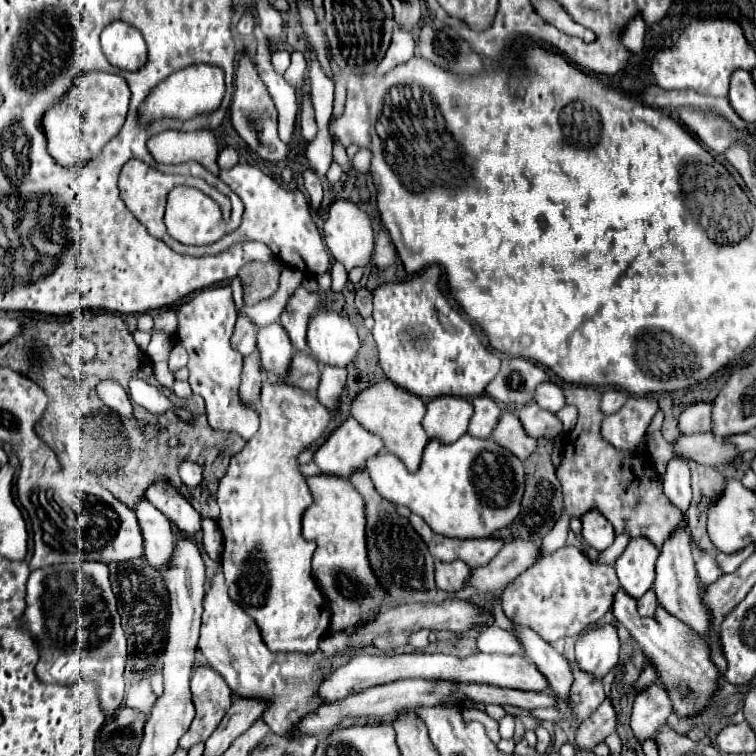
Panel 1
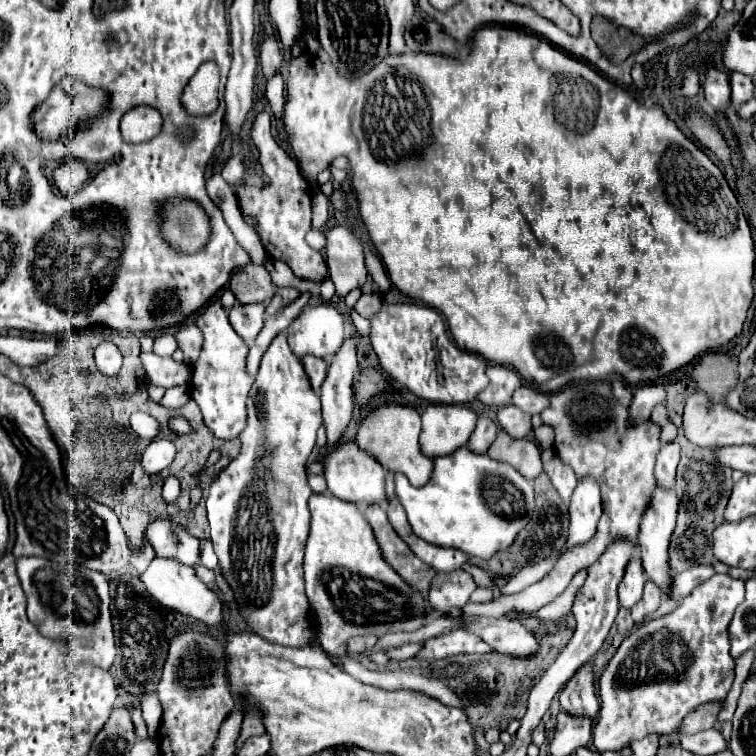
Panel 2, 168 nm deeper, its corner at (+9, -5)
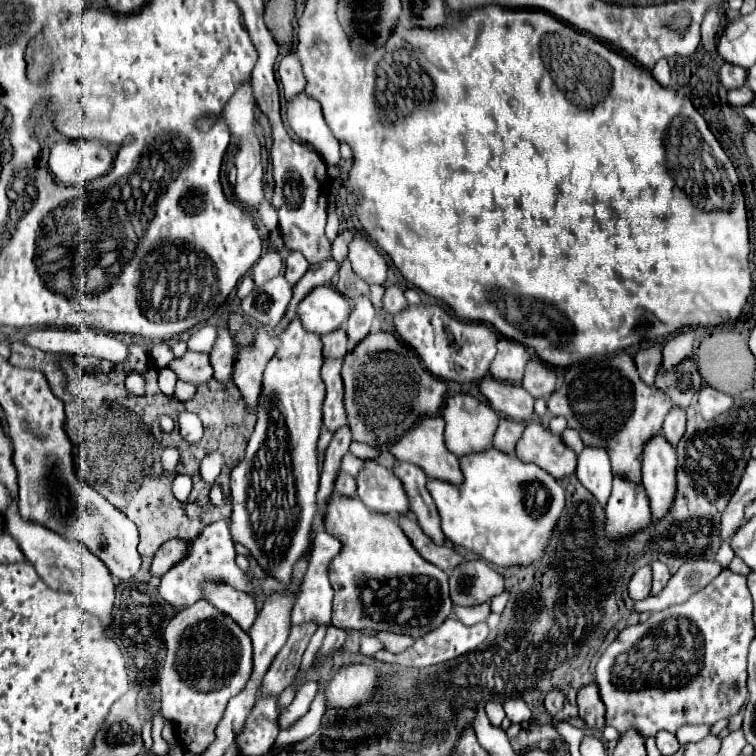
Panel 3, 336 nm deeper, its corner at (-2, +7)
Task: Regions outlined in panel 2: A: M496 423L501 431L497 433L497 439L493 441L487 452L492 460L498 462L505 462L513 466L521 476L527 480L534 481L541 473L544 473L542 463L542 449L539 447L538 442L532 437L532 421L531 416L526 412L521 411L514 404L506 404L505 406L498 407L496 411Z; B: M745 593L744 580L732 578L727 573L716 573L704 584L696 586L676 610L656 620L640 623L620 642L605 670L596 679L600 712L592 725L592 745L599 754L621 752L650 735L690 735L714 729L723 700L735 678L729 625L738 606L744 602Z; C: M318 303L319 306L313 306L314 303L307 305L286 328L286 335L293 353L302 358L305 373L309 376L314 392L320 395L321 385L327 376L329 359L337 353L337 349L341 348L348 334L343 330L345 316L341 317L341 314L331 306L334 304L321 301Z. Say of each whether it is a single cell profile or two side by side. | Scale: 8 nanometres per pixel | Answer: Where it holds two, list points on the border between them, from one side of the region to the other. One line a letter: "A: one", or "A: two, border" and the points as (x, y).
A: two, border (501, 430), (506, 431), (512, 437), (530, 436)
B: two, border (721, 703), (707, 702), (698, 706), (683, 721), (679, 734)
C: two, border (301, 357), (305, 354), (312, 354), (325, 357), (328, 360)

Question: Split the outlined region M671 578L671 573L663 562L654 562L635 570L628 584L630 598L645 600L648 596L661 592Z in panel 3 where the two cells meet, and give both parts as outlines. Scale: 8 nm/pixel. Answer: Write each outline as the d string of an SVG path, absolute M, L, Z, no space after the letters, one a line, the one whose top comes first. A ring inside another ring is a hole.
M654 562L651 565L652 574L653 574L653 586L651 589L651 595L655 595L659 592L661 592L664 587L666 587L666 584L668 584L671 573L663 562Z
M646 565L635 570L628 584L630 598L635 601L645 600L651 596L653 586L653 574L651 565Z

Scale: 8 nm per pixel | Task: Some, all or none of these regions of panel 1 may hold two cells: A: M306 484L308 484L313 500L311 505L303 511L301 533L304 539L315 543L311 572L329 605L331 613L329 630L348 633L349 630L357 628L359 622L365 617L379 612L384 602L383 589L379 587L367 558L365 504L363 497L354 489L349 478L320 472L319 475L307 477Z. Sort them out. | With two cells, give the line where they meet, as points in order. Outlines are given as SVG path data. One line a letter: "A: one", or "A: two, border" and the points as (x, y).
A: one

